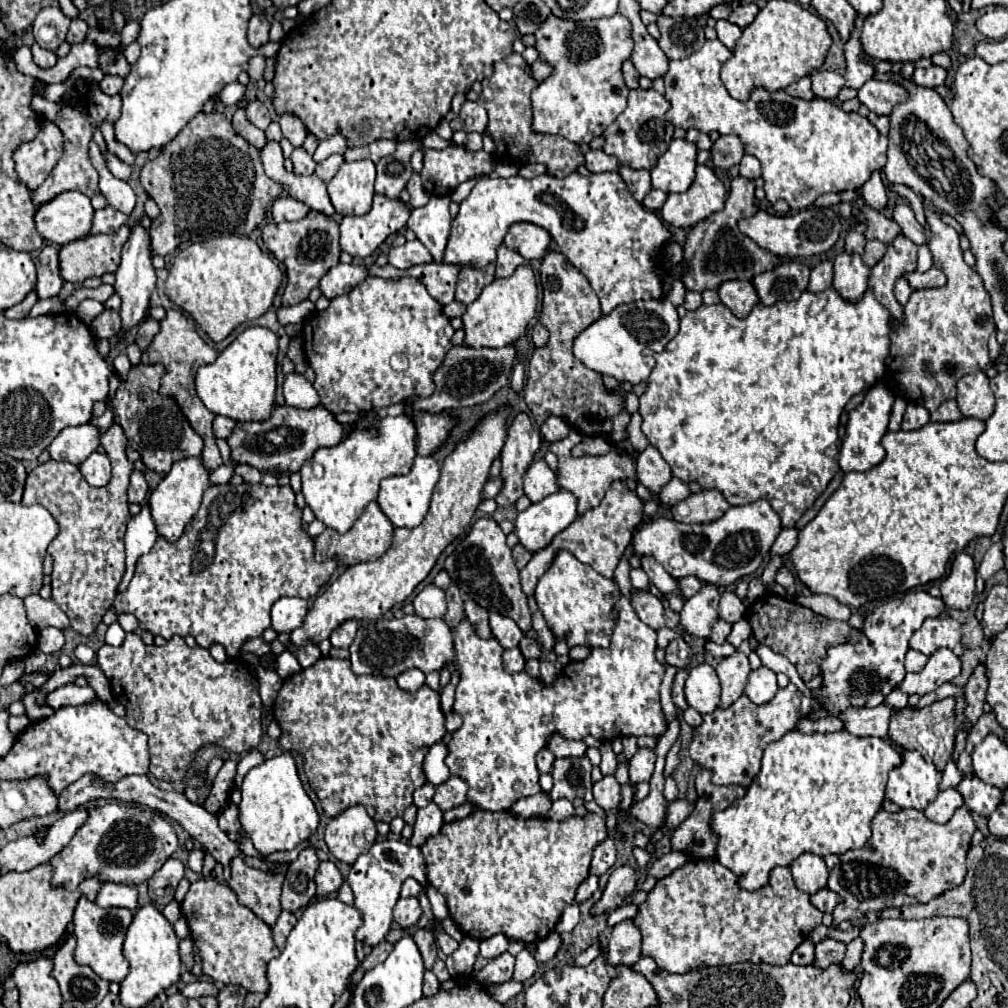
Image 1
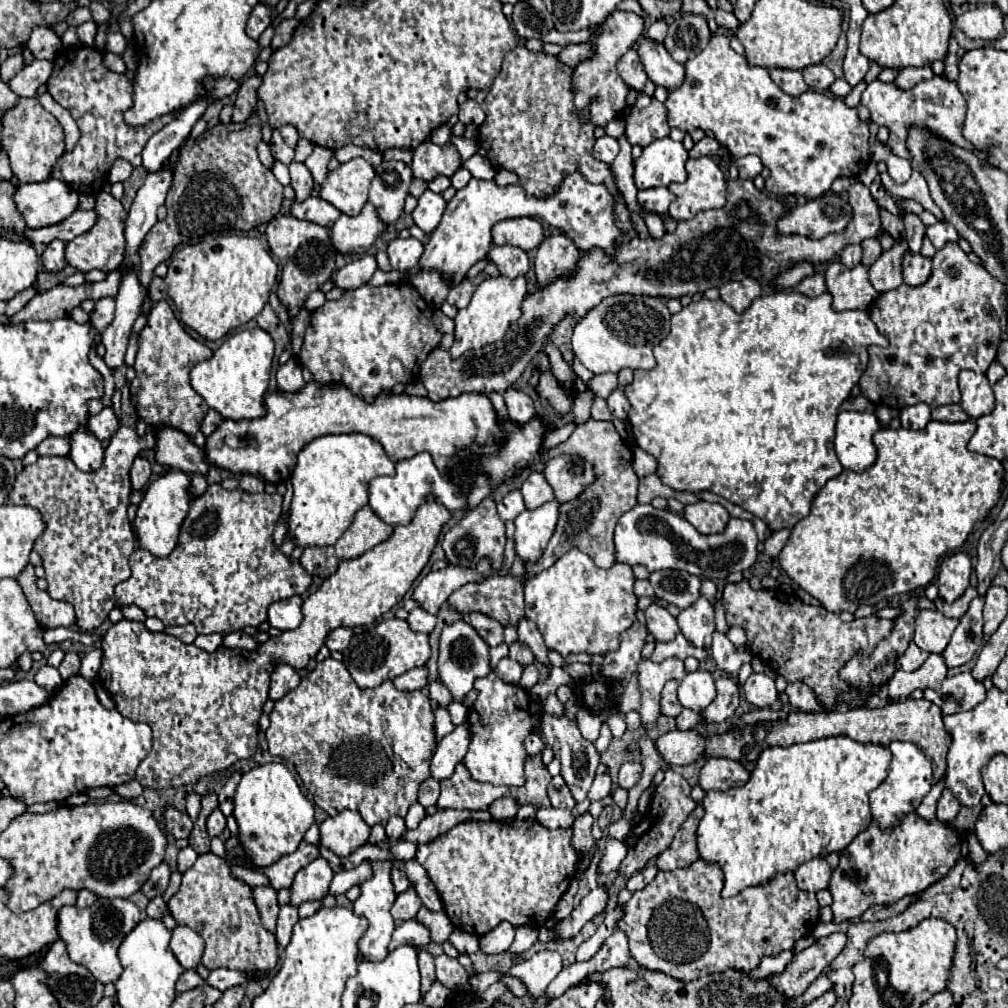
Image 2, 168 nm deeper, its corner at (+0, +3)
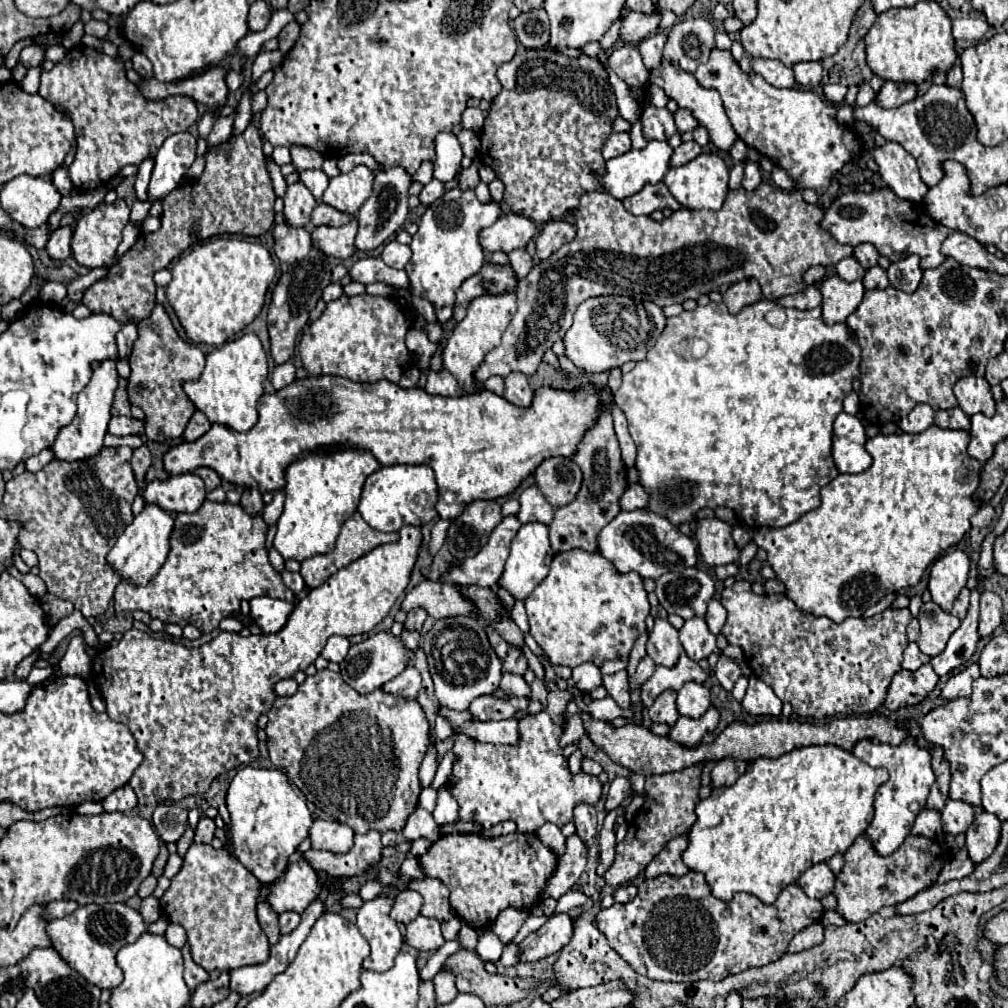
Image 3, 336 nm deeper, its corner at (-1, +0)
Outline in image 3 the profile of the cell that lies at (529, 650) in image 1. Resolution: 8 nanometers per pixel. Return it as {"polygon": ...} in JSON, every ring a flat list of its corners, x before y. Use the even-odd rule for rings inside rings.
{"polygon":[[511,648,507,652,507,656,503,658,503,672,511,672,511,674,525,674,525,670,529,668,525,654,519,648]]}

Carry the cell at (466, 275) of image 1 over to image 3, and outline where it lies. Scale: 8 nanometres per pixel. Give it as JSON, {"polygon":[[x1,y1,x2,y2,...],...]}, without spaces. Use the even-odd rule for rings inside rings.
{"polygon":[[485,264,477,274,467,278,459,290,457,300,453,306,453,318,459,322,465,318,465,310,469,302,483,294,501,294,507,290,515,290,517,280,511,270,511,266,497,266,497,264]]}

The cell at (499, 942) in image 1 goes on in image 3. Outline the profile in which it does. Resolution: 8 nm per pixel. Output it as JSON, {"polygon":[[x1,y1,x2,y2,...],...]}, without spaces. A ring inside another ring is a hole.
{"polygon":[[503,910,503,914,499,914,499,918,491,924,491,930,499,936,503,944,507,944,515,938,527,916,529,914,523,914,523,910]]}

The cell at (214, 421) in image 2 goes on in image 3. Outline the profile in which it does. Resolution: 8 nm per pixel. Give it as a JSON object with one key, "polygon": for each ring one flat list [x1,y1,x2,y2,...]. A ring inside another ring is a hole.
{"polygon":[[195,412,193,418,189,420,185,432,183,432,183,438,185,438,187,442,193,442,193,440,201,438,209,428,211,428,211,422,207,420,207,416,205,416,203,412]]}

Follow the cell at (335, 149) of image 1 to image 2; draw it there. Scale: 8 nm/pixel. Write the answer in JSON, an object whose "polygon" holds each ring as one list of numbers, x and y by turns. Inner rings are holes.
{"polygon":[[314,147,312,155,304,161,304,165,310,169,312,177,314,177,314,185,322,185,328,177,328,161,332,159,334,151,332,149,326,149,326,147]]}

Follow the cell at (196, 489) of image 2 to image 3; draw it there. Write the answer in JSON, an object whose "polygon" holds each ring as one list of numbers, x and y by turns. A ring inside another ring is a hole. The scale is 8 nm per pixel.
{"polygon":[[177,474,167,480,153,480,141,490,147,504,159,504,167,512,195,512,205,500,205,486,197,474]]}

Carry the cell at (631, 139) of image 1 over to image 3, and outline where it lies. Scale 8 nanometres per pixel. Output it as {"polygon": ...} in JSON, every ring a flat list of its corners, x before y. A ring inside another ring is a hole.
{"polygon":[[657,106,643,108,641,126,643,126,643,136,649,142,651,140,669,140,677,132,673,114,667,108,657,108]]}

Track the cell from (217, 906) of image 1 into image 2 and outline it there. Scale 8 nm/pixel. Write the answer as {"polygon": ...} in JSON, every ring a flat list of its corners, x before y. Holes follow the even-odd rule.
{"polygon":[[210,851,198,855,196,863,182,875,182,885,176,891,176,895,172,895,172,899,168,901,168,909,178,925,186,925,196,933,200,933,200,937,206,943,202,965,208,969,226,967,226,969,240,969,240,971,268,971,278,963,276,937,270,931,266,931,260,921,258,909,252,897,252,887,246,885,244,881,238,881,230,873,230,865,222,857]]}

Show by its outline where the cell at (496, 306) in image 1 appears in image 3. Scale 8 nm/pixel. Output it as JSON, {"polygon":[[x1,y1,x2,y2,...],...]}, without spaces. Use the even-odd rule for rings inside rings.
{"polygon":[[515,292,485,294,485,296,475,298,469,304,467,316,451,332,447,346,445,346,445,352,443,352,443,368,449,370,457,378,457,382,463,388,467,388,469,392,475,392,475,384,473,384,475,366,479,366,479,362,485,358,485,354,489,350,499,346,501,336,503,336,503,332,505,332,505,328,511,322,515,312,517,312,517,294]]}

